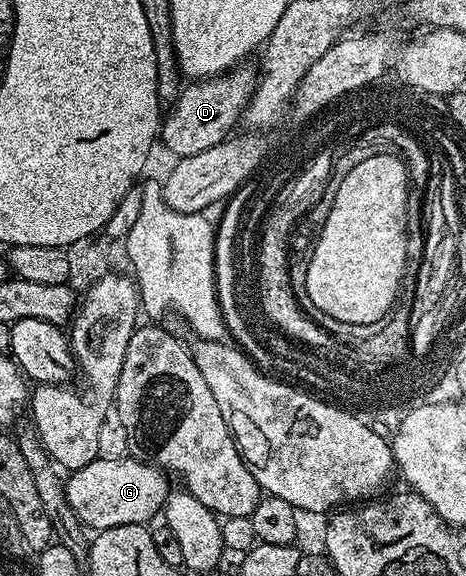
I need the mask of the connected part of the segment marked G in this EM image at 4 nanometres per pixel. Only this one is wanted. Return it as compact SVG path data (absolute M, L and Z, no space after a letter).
M101 456L86 464L86 468L78 468L67 475L68 503L80 523L92 532L135 522L148 524L155 514L157 517L163 511L170 493L168 479L169 475L160 467L140 461L139 458Z

